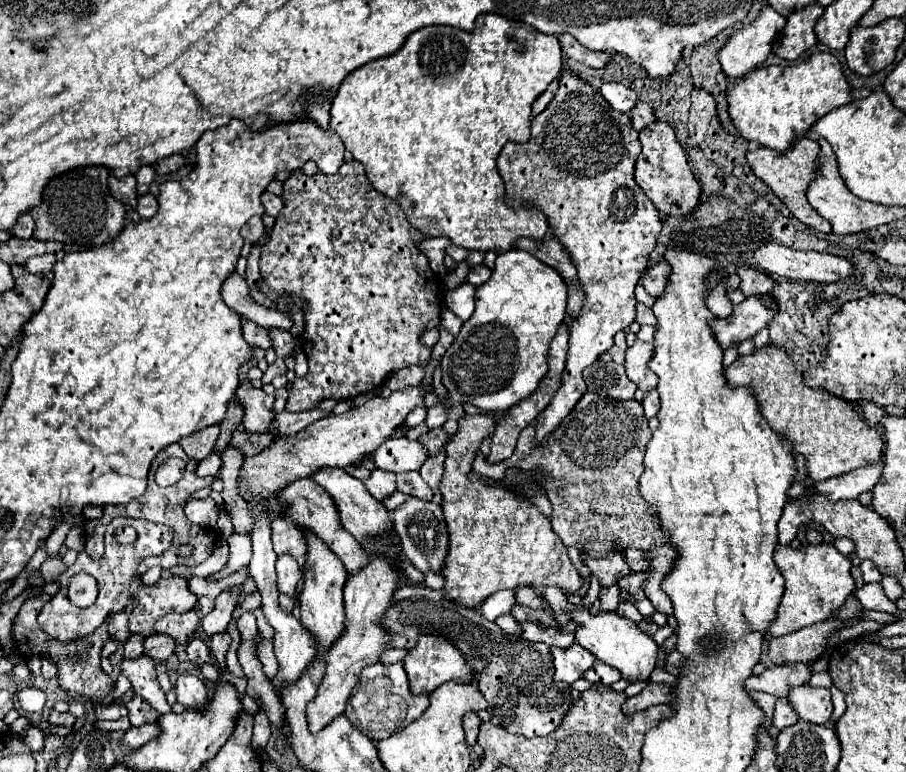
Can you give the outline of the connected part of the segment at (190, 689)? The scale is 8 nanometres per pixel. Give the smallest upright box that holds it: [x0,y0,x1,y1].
[176,674,210,710]

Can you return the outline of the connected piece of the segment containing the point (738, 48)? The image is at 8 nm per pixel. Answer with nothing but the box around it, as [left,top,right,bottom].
[718,6,786,78]

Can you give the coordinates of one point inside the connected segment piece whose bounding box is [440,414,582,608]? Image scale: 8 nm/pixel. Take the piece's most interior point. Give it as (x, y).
(497, 540)

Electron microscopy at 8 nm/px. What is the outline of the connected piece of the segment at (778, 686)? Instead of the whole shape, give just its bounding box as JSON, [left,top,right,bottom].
[746,662,812,698]

